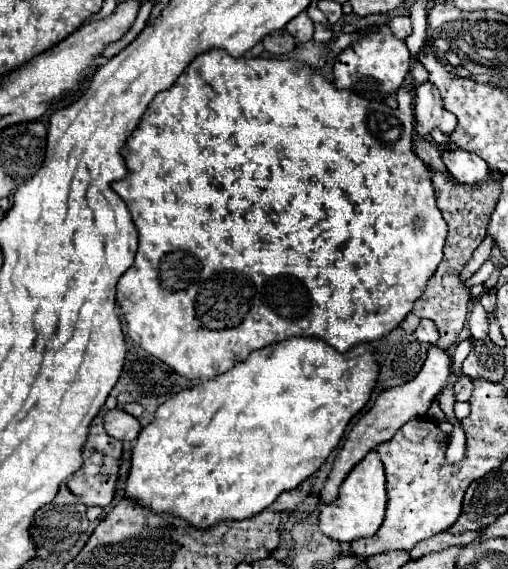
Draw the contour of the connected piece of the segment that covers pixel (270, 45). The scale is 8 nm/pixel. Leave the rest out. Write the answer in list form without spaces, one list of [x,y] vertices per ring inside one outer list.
[[[276,30],[276,32],[268,34],[268,36],[264,36],[262,46],[264,46],[266,52],[270,52],[274,56],[284,56],[296,46],[296,40],[286,30]]]

